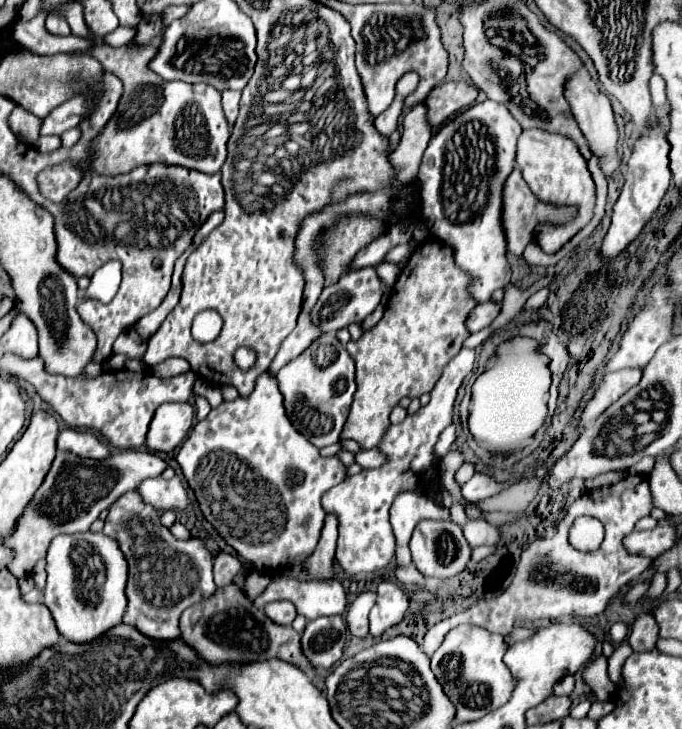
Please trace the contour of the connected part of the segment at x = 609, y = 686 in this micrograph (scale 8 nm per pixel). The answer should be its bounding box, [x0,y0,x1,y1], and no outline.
[581,655,615,701]

